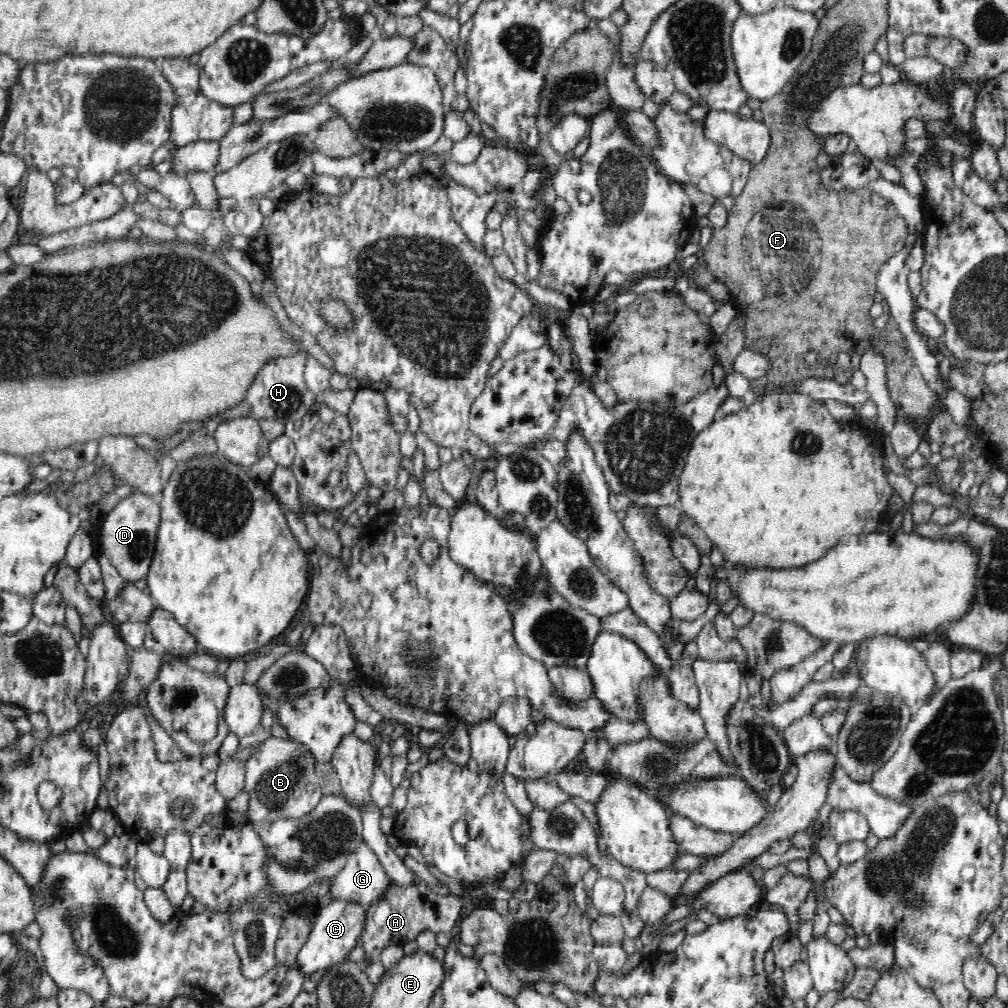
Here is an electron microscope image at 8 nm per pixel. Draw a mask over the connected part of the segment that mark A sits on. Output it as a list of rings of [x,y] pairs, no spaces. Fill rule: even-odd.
[[[416,874],[406,886],[390,882],[378,902],[370,904],[366,909],[367,925],[361,935],[367,963],[380,960],[382,950],[390,945],[402,947],[406,942],[416,940],[418,934],[424,930],[431,930],[434,934],[438,931],[450,932],[456,928],[462,906],[464,897],[436,893],[424,880],[416,877]]]

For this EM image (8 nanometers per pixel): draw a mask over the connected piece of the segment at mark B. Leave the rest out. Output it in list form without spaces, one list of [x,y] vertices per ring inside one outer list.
[[[290,735],[286,740],[270,736],[252,748],[254,752],[243,761],[249,820],[258,822],[278,817],[300,817],[317,808],[323,792],[312,748]]]

